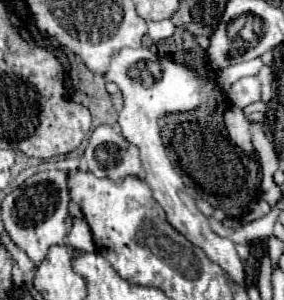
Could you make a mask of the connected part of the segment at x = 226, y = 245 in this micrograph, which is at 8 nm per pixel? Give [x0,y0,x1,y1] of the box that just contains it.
[105,46,245,284]

